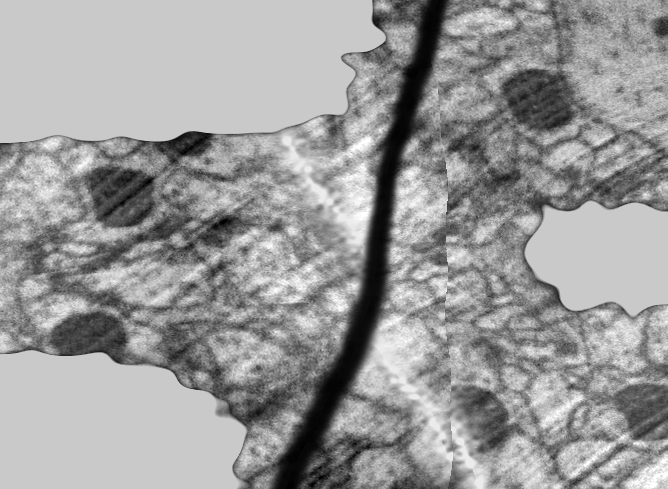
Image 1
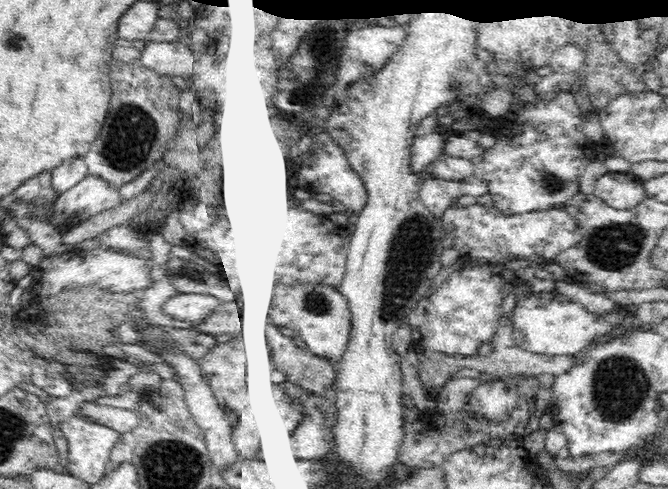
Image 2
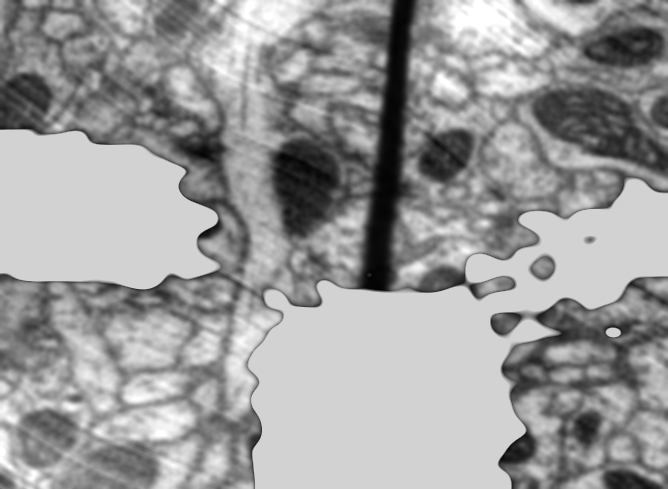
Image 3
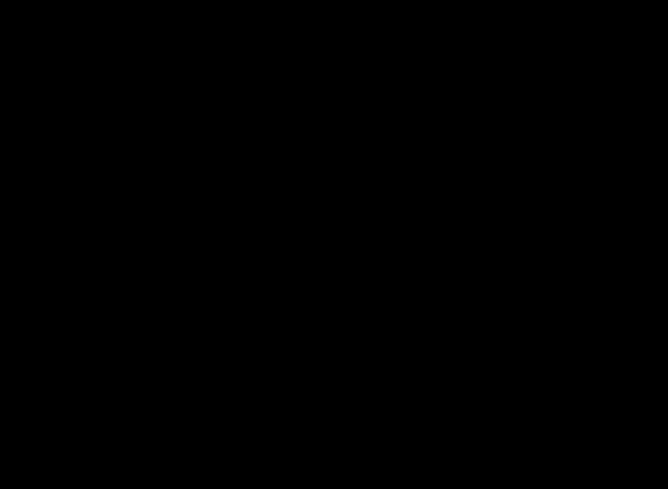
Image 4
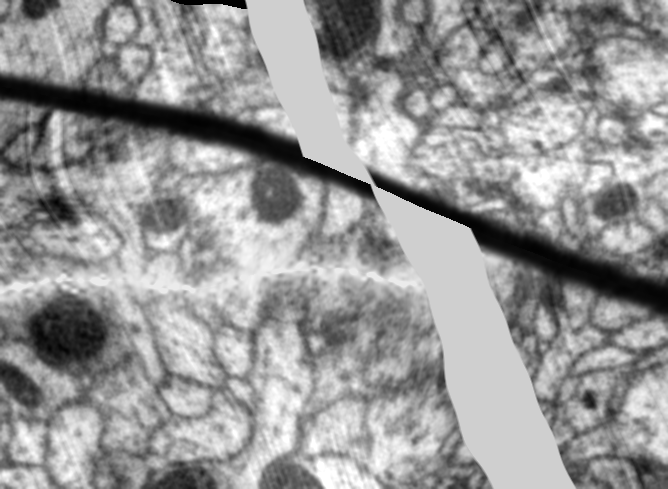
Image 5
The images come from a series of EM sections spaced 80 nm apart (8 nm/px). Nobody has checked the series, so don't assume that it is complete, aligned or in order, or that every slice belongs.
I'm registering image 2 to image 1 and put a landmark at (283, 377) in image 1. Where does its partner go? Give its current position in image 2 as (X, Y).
(463, 424)

